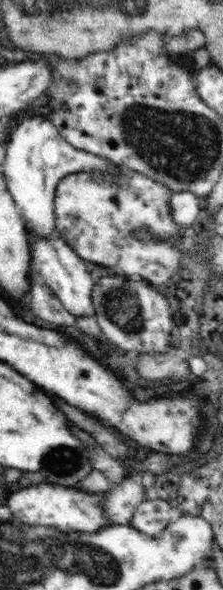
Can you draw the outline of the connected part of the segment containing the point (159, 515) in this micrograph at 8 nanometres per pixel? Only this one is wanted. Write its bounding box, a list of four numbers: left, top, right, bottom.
[129,499,171,536]

